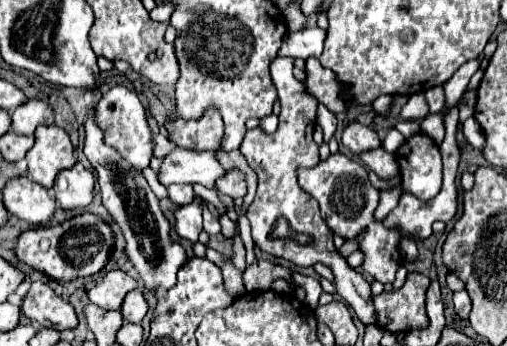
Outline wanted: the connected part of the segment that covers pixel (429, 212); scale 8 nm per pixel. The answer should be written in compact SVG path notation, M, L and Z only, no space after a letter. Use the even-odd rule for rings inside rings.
M434 87L428 89L426 93L426 101L430 105L430 113L440 113L444 119L444 129L446 129L446 137L444 143L440 145L442 149L442 159L444 159L444 183L442 183L442 191L438 193L438 197L434 197L432 201L420 201L418 197L404 193L400 197L400 203L396 205L394 211L390 211L390 215L384 219L384 225L390 227L398 227L414 237L420 239L428 239L432 235L432 223L434 221L450 221L456 211L458 211L458 187L456 187L456 177L458 177L458 165L460 165L460 147L456 143L456 131L458 131L458 107L448 107L446 99L444 99L444 89L442 87Z

